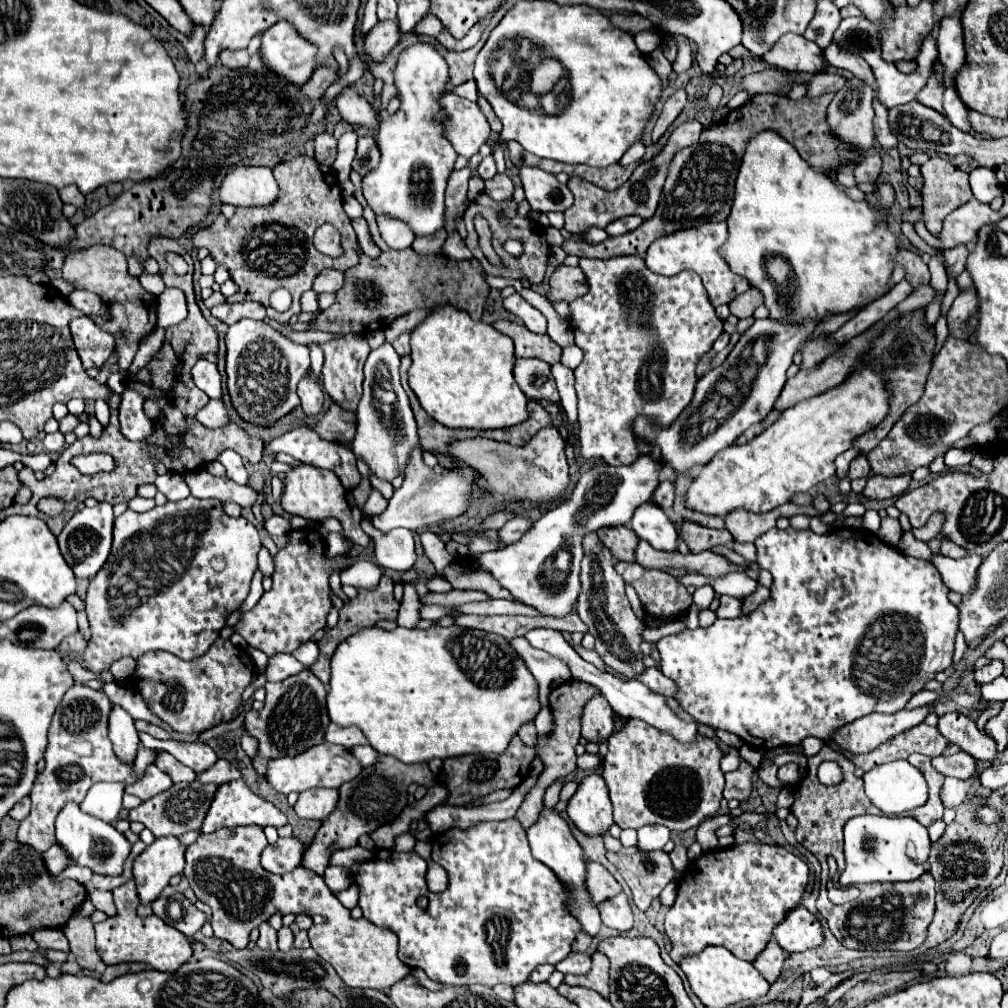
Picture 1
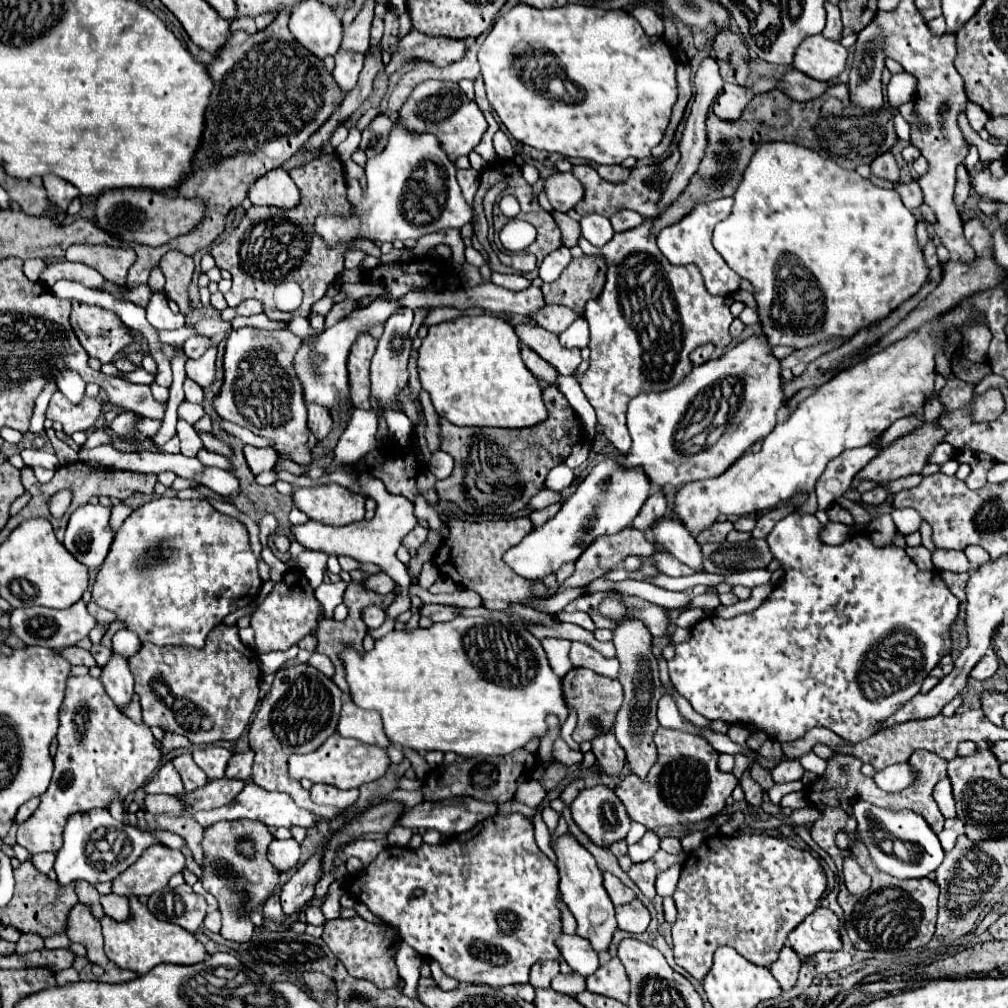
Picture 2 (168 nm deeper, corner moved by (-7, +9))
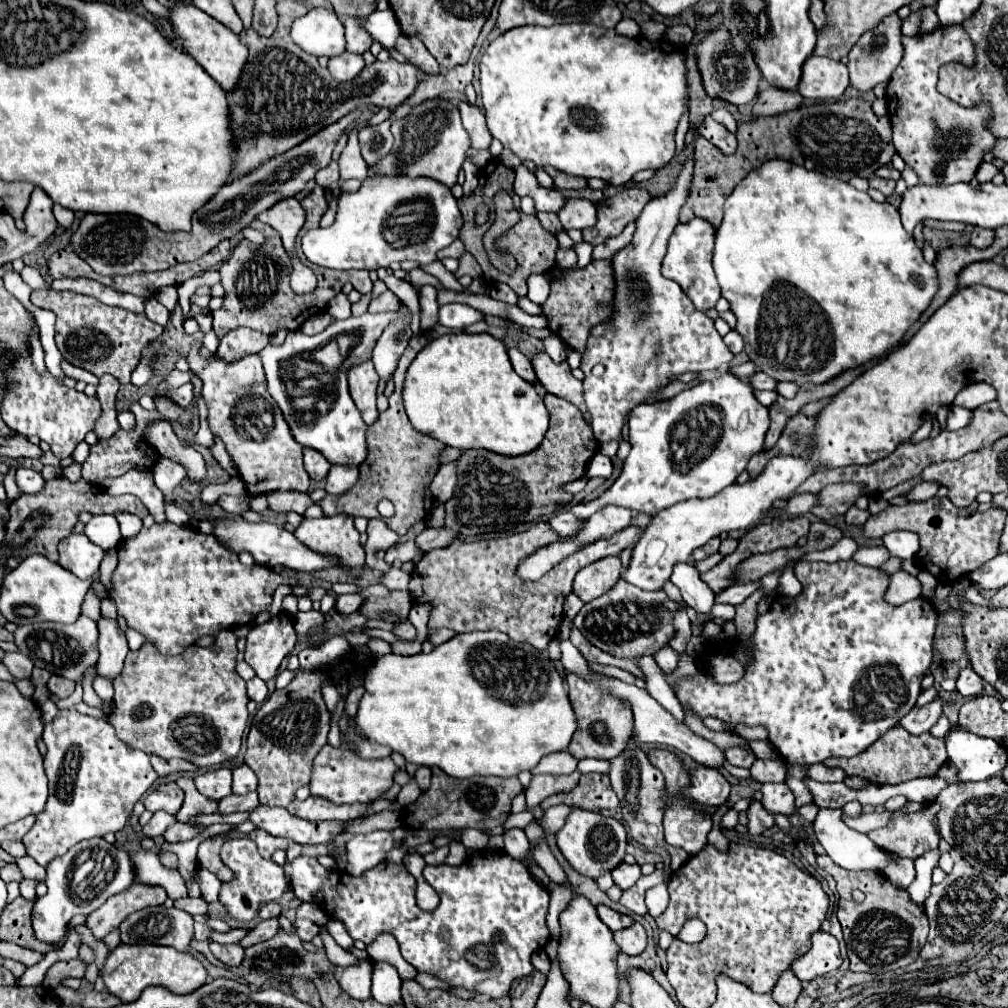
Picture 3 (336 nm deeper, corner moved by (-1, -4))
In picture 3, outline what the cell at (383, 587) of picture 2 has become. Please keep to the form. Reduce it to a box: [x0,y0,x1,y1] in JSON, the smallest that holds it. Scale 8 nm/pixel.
[335,593,365,615]

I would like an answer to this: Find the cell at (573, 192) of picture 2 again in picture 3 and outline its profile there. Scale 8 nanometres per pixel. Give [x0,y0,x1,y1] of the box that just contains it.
[559,199,597,229]

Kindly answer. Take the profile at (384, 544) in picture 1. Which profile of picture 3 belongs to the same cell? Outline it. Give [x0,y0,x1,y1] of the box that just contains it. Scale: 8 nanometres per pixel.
[415,529,455,553]

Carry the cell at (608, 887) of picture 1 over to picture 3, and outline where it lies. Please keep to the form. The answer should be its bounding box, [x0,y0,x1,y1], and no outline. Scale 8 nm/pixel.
[597,905,633,931]

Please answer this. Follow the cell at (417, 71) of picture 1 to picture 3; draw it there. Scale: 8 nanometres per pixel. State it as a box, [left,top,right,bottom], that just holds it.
[303,175,463,269]

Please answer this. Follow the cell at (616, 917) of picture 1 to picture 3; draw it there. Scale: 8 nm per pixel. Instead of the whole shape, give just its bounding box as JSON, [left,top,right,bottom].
[613,921,647,955]

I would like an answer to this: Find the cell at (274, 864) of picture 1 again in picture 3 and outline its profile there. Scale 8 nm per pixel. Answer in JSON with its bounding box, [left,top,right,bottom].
[219,839,287,921]

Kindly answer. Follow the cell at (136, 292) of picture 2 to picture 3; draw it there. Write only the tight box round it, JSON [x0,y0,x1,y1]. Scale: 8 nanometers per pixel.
[31,291,163,383]

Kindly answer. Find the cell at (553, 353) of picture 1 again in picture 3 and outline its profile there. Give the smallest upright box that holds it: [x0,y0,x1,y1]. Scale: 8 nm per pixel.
[533,353,585,415]

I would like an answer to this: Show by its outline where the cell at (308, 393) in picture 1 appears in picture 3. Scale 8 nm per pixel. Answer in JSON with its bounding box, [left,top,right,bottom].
[303,447,331,479]

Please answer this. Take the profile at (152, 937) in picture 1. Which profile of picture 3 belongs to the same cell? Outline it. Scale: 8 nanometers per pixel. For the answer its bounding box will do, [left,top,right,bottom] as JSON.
[101,945,207,1003]

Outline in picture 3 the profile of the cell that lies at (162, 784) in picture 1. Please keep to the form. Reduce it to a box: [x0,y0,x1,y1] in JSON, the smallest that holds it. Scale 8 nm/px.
[143,783,183,815]

